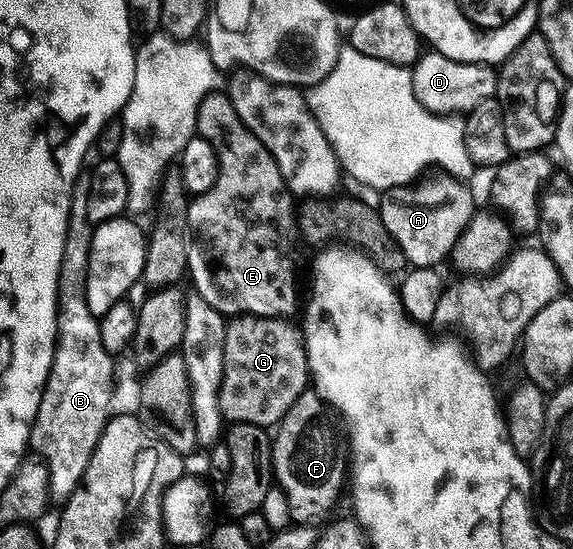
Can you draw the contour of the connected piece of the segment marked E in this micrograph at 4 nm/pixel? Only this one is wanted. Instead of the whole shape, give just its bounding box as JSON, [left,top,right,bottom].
[186,92,300,318]

